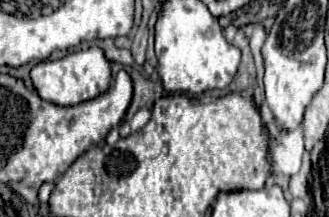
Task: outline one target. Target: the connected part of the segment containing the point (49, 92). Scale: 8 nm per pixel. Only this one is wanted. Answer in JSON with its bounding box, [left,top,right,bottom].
[30,46,112,106]

